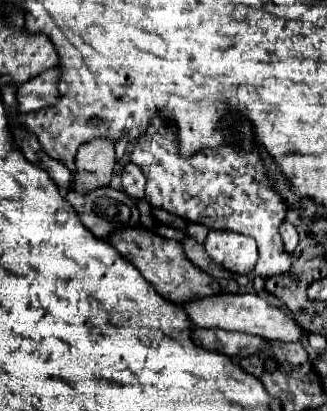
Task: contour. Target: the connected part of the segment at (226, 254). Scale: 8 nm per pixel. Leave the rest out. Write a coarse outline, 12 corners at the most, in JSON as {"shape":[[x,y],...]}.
{"shape":[[210,231],[206,253],[234,275],[254,271],[252,237]]}

